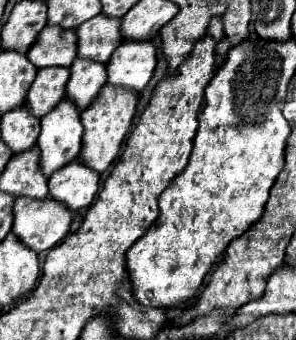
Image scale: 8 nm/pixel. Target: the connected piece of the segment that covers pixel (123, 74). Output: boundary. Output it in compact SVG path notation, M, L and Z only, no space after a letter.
M123 40L107 62L109 84L141 92L157 66L157 46L151 40Z

